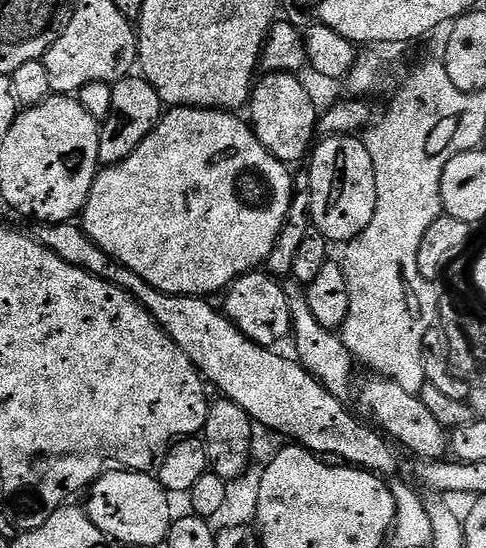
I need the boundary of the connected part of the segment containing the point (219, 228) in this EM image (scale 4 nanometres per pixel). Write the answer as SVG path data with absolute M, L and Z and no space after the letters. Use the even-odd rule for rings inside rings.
M169 107L156 123L156 129L148 135L121 164L113 164L96 173L96 181L88 195L88 201L82 213L82 227L89 240L93 240L102 250L106 250L119 264L134 270L138 278L150 282L158 290L175 296L211 297L211 292L223 293L240 276L255 272L267 261L270 250L274 250L274 242L278 242L278 234L282 234L282 222L286 222L286 214L290 214L290 202L294 191L294 176L289 165L282 163L262 142L258 142L247 119L239 120L232 110L219 108L178 108Z

